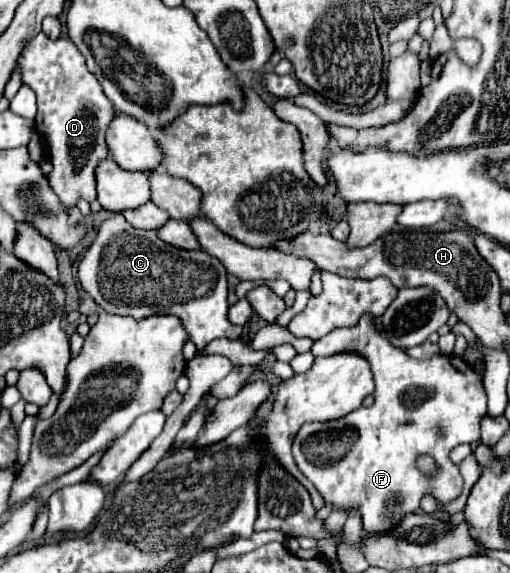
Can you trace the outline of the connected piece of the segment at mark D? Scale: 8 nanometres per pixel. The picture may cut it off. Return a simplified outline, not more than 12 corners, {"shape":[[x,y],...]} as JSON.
{"shape":[[34,36],[18,64],[38,98],[50,188],[94,202],[114,116],[84,56]]}

